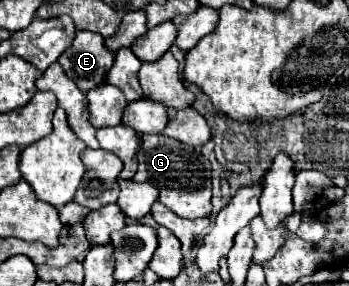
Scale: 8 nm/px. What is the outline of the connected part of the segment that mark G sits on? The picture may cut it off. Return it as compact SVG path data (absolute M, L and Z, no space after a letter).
M142 134L140 138L142 138L142 146L138 152L138 164L140 166L138 166L134 180L156 184L156 188L160 190L158 200L182 218L194 220L194 218L210 216L210 212L212 212L212 204L210 204L210 190L212 190L210 162L202 154L198 154L192 146L180 144L178 140L166 138L162 134Z

